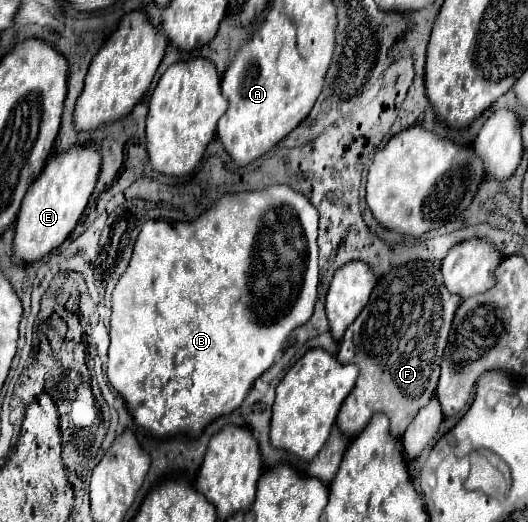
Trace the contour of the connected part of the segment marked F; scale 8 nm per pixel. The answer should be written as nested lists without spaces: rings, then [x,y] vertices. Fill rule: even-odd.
[[[421,260],[409,262],[401,268],[391,270],[383,278],[379,278],[365,310],[361,310],[355,322],[345,330],[341,348],[337,352],[337,360],[341,364],[359,366],[357,384],[349,392],[349,396],[345,398],[337,414],[337,426],[345,436],[349,438],[357,436],[367,426],[369,418],[375,412],[383,412],[389,418],[389,432],[395,438],[401,438],[405,428],[413,422],[415,414],[435,396],[435,388],[439,380],[439,364],[443,358],[443,350],[447,346],[447,336],[451,330],[455,310],[459,308],[459,304],[461,304],[461,296],[451,294],[445,288],[441,270],[431,262],[421,262]]]

